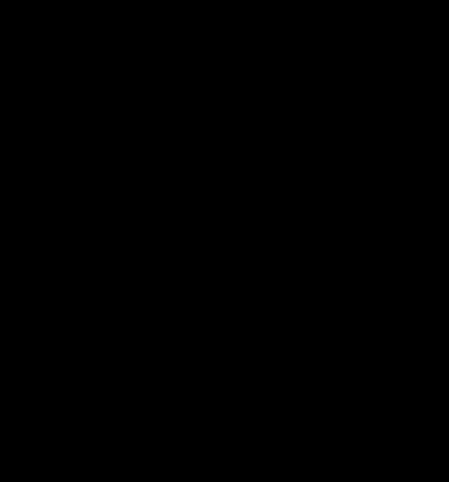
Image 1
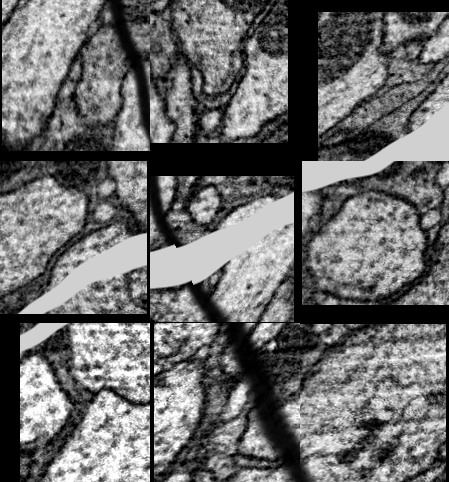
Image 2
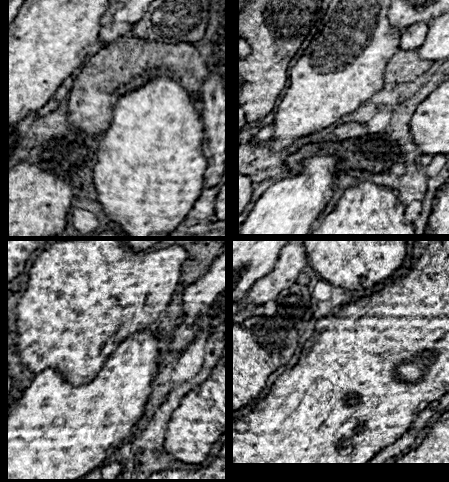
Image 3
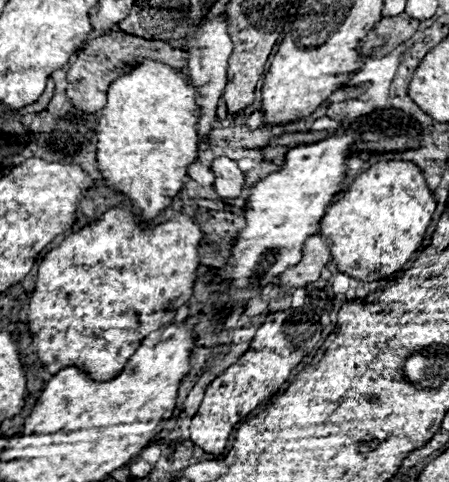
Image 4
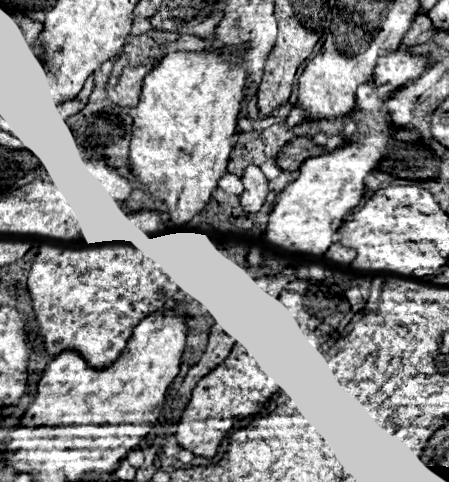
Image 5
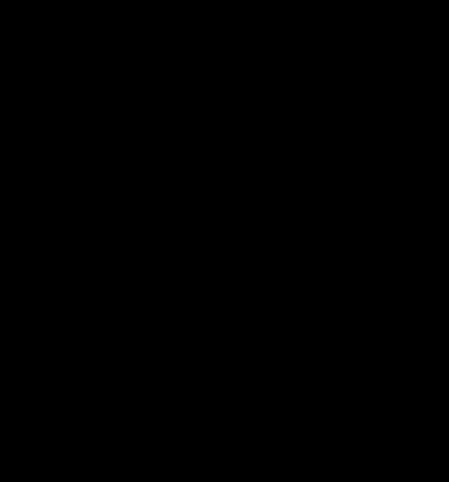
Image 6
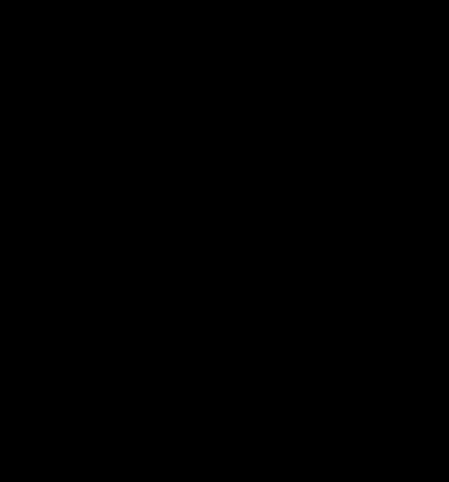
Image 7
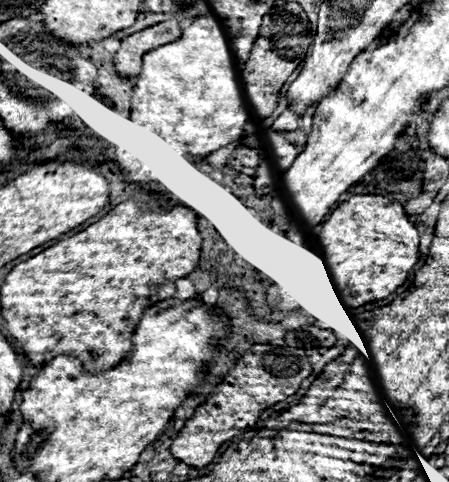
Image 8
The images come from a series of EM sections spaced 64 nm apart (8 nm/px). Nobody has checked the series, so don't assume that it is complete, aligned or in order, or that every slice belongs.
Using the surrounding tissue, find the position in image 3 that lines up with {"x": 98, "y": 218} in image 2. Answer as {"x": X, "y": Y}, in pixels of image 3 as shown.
{"x": 77, "y": 224}

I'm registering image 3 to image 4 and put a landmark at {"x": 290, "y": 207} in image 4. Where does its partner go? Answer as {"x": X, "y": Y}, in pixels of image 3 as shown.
{"x": 289, "y": 216}

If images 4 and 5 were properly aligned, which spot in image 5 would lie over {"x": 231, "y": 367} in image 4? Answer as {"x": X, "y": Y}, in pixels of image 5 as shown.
{"x": 216, "y": 371}

